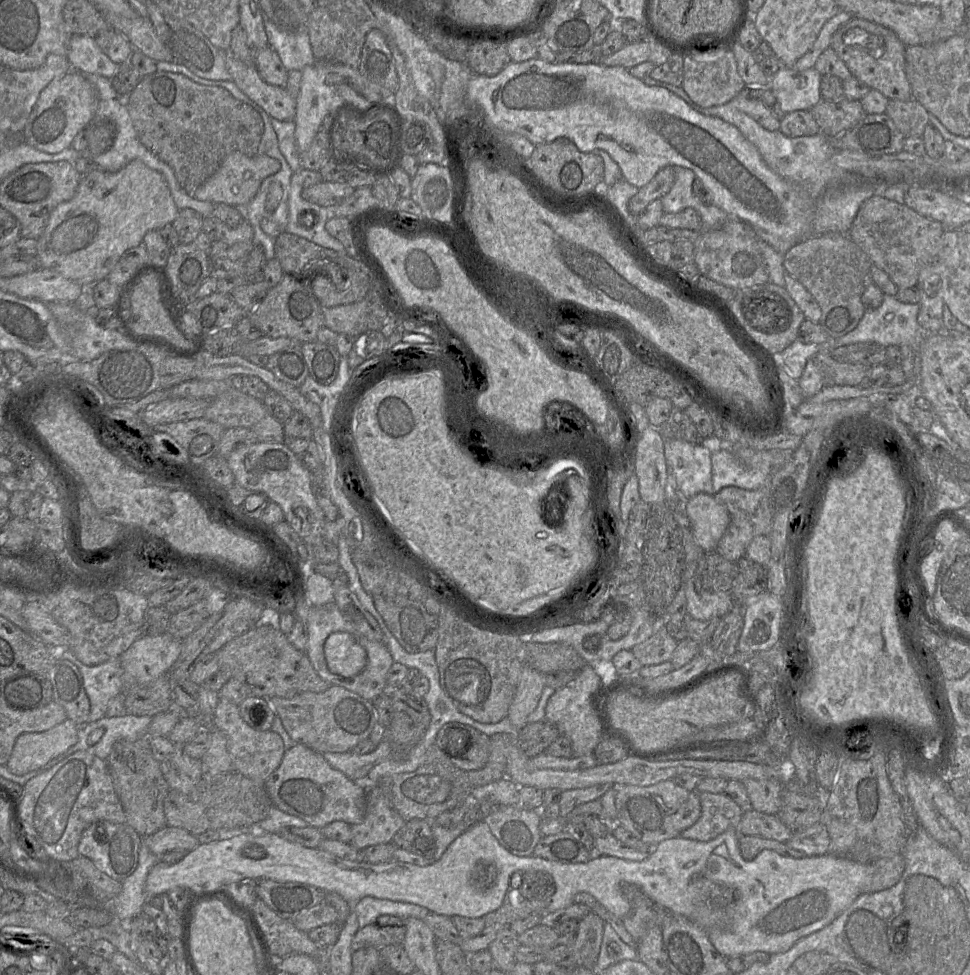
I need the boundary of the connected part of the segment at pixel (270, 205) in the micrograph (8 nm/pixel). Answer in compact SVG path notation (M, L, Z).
M159 61L156 63L156 66L157 71L159 72L173 72L182 74L198 84L224 88L229 91L234 98L254 108L262 117L264 122L264 134L257 154L267 155L278 160L281 164L281 168L277 173L268 176L262 181L257 194L246 205L247 219L244 220L247 220L251 224L253 229L254 246L260 246L263 249L267 261L275 257L275 240L283 232L305 238L319 246L335 250L338 253L346 253L343 244L336 238L332 237L325 228L326 222L331 218L331 212L329 209L308 202L302 198L301 194L304 187L300 173L294 173L292 171L287 160L280 152L278 138L270 122L270 116L260 106L246 96L231 80L220 81L204 79L191 72L185 66L174 62Z

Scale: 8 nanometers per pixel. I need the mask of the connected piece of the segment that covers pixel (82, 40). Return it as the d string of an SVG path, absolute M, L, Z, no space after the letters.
M71 35L66 57L71 67L81 73L112 79L120 70L120 65L110 60L95 39L87 35Z

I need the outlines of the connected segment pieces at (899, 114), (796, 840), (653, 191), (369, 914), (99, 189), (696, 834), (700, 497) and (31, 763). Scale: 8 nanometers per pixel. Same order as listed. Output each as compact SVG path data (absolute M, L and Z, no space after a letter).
M913 98L908 101L890 99L885 112L905 137L922 137L929 124L928 111Z
M819 822L804 830L794 830L785 844L808 857L825 855L828 853L830 836L827 828Z
M664 167L645 186L639 188L629 203L628 209L634 215L639 215L652 201L665 196L673 187L675 173L673 167Z
M371 896L363 897L353 904L359 928L376 924L381 915L396 916L400 919L414 917L423 920L430 912L428 909L407 902L379 899Z
M133 160L114 173L93 170L83 175L74 197L51 212L44 232L37 239L39 268L56 271L82 287L92 287L106 279L126 250L137 247L147 232L172 223L179 211L164 176L141 160Z
M699 793L701 815L698 821L682 831L681 838L710 841L728 828L736 828L741 820L743 810L725 793Z
M700 492L684 501L683 511L700 548L704 552L716 551L730 523L726 506L714 495Z
M70 719L44 732L23 733L15 741L6 763L15 775L24 775L46 765L78 741L78 725Z

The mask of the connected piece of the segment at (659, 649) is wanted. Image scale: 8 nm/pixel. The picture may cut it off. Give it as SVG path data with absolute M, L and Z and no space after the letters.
M661 628L646 641L635 645L631 651L643 666L657 665L670 661L677 643L665 628Z

